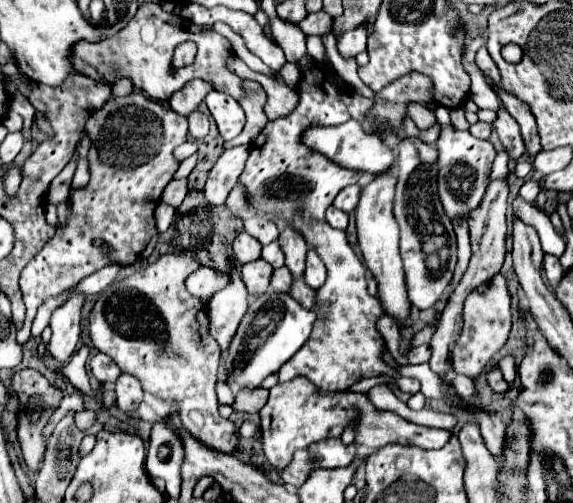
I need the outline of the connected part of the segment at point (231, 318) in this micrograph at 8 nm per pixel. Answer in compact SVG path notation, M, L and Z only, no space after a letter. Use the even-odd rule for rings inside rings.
M231 270L233 282L227 290L215 294L211 304L207 306L209 316L209 334L217 340L223 354L227 354L231 340L241 324L241 318L247 312L247 290L237 270Z

